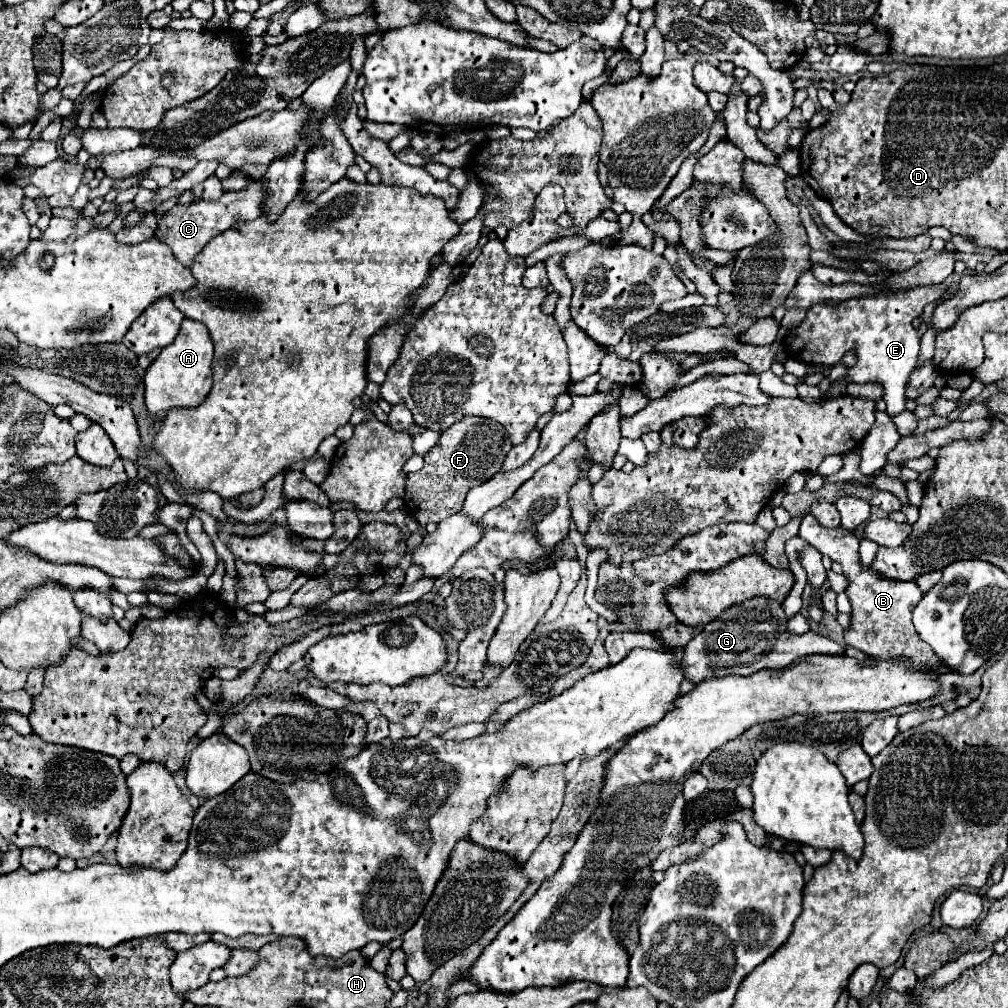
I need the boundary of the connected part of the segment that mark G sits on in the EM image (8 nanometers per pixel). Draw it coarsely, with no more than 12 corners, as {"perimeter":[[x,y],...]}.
{"perimeter":[[747,599],[693,637],[685,679],[753,675],[845,655],[791,635],[781,603]]}

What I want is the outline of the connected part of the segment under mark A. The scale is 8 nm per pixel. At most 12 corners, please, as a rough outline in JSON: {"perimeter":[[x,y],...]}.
{"perimeter":[[183,319],[145,371],[151,415],[211,391],[209,329]]}

